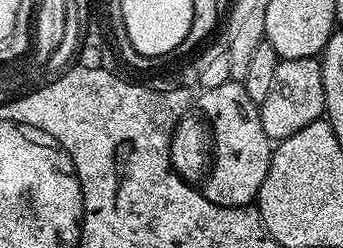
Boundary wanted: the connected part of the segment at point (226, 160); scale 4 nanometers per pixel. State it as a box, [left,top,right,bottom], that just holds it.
[197,81,273,207]

